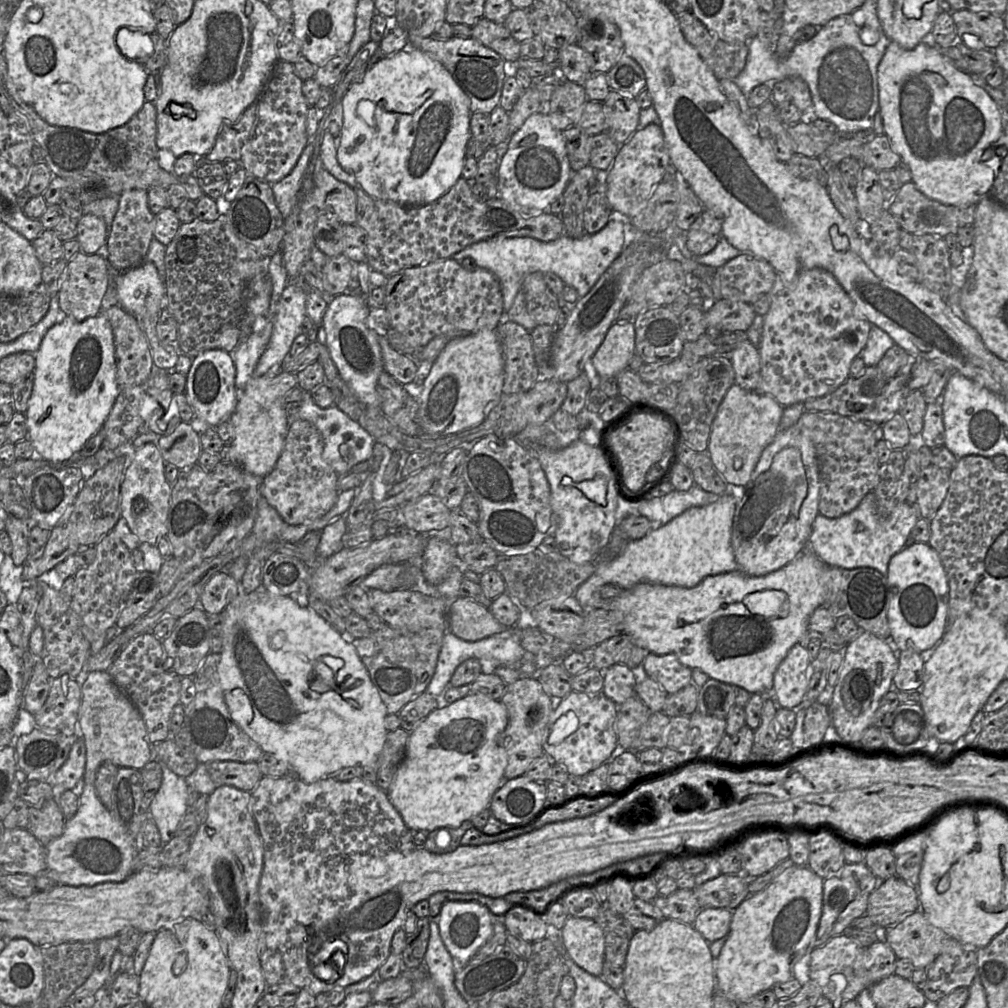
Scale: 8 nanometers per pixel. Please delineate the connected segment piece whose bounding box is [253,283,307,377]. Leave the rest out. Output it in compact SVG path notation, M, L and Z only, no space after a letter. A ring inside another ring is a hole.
M288 283L277 305L269 343L258 361L253 377L261 377L272 366L283 362L293 341L302 333L302 324L306 316L305 292L295 283Z

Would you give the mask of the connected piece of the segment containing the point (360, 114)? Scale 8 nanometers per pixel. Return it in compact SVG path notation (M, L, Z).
M406 48L394 55L386 55L367 70L361 81L353 83L342 99L343 125L337 149L337 160L342 168L354 176L358 187L378 200L402 206L432 203L447 193L460 179L466 159L465 150L470 138L470 99L455 82L449 71L436 59L418 49Z

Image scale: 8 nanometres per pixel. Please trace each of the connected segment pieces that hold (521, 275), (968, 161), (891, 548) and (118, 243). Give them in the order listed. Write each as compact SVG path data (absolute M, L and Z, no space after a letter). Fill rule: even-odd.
M613 211L607 225L593 235L584 234L578 239L573 239L563 234L551 242L529 237L494 237L471 244L451 258L459 262L464 258L471 258L479 268L491 271L498 278L505 315L522 289L523 280L533 272L554 273L566 285L575 288L579 298L584 297L627 246L634 233L629 229L630 219Z
M890 41L878 65L877 82L879 91L879 111L883 120L884 134L888 137L892 150L897 153L901 161L909 167L912 175L912 182L916 188L931 200L945 205L959 207L976 205L982 198L988 196L1002 163L1002 158L997 153L999 148L995 142L1001 136L1004 128L1001 122L1000 111L996 103L983 88L973 82L970 74L967 71L956 68L947 57L940 53L938 47L930 41L922 41L912 50L906 50L895 41Z
M869 492L850 513L839 518L827 518L818 514L809 537L811 551L829 566L843 569L869 567L887 575L890 559L900 552L920 519L919 506L903 502L888 517L877 513L876 498Z
M131 189L122 192L104 249L104 257L107 259L110 269L123 272L146 261L150 242L154 238L154 227L155 215L148 206L147 190Z

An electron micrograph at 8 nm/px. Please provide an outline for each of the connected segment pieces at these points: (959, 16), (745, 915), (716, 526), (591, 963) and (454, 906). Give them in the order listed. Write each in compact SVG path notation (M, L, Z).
M968 10L952 11L951 15L957 28L958 40L969 47L994 50L1007 38L1004 17Z
M808 866L786 869L764 890L750 895L732 911L730 931L720 955L715 959L716 990L729 1000L745 1004L762 991L773 989L776 984L787 982L793 977L795 964L812 948L816 936L823 904L824 879Z
M724 494L709 505L685 510L665 525L654 525L643 538L629 541L619 556L600 565L588 579L602 574L607 583L616 581L624 590L643 582L692 588L707 576L736 571L739 566L731 545L736 506L737 500Z
M570 916L561 929L564 947L576 965L601 977L605 955L605 933L593 919Z
M446 901L438 916L440 937L452 959L457 960L460 967L467 965L488 940L493 932L493 919L497 919L486 906L476 901Z

